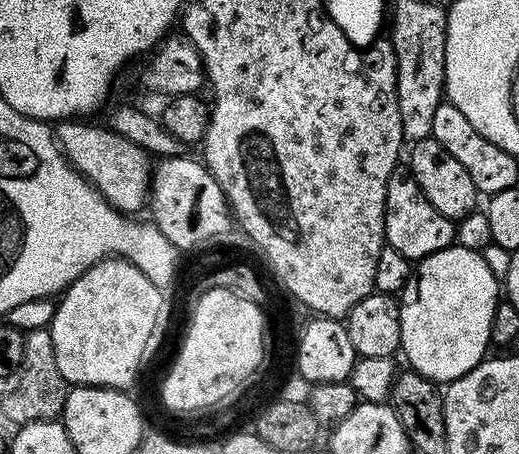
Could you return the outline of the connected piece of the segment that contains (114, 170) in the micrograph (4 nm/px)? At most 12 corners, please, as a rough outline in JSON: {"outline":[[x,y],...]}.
{"outline":[[59,123],[63,156],[123,214],[147,207],[152,157],[124,134]]}

